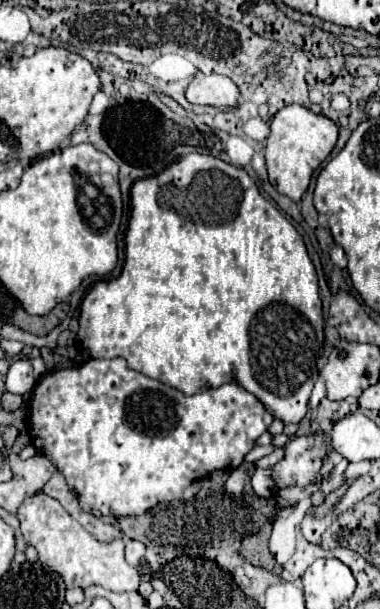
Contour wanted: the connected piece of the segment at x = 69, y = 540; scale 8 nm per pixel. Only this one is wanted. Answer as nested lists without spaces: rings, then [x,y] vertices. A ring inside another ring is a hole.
[[[35,492],[23,498],[23,502],[17,508],[17,518],[19,518],[19,528],[23,538],[27,540],[27,546],[33,546],[39,552],[39,562],[53,574],[59,574],[65,582],[67,588],[87,588],[91,584],[99,584],[103,588],[109,588],[113,592],[127,592],[127,590],[138,590],[141,575],[135,566],[127,564],[123,558],[123,540],[115,542],[97,542],[75,518],[69,516],[69,512],[59,504],[59,500],[47,496],[45,492]]]

